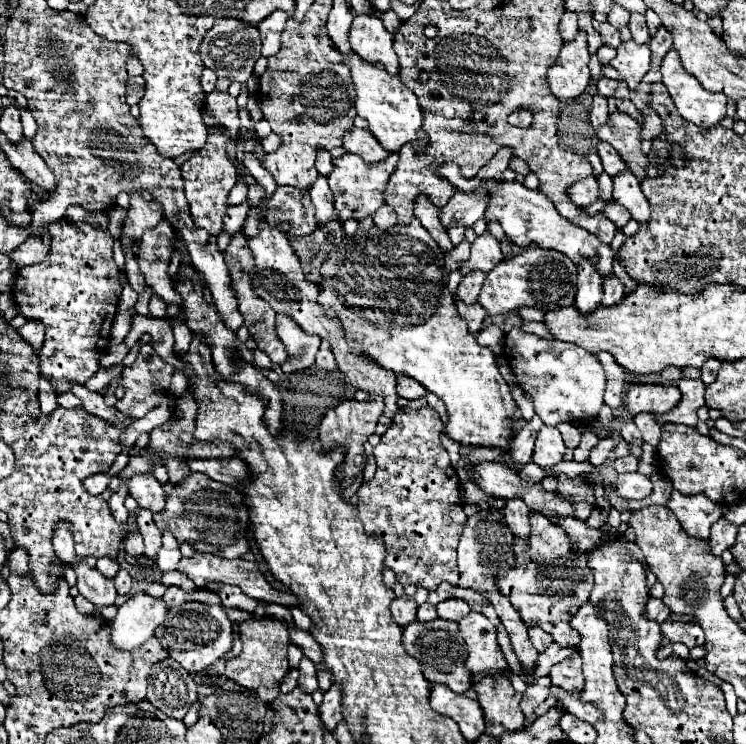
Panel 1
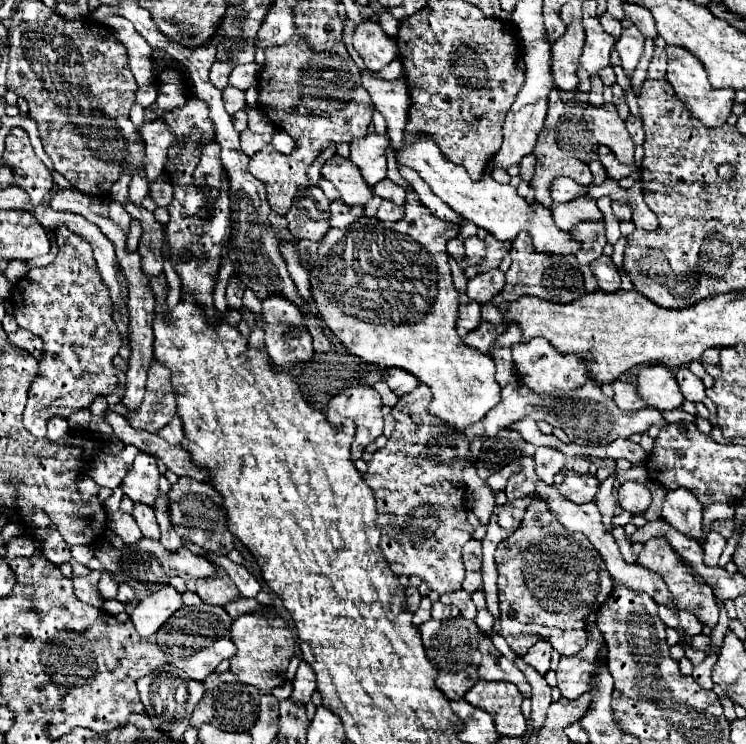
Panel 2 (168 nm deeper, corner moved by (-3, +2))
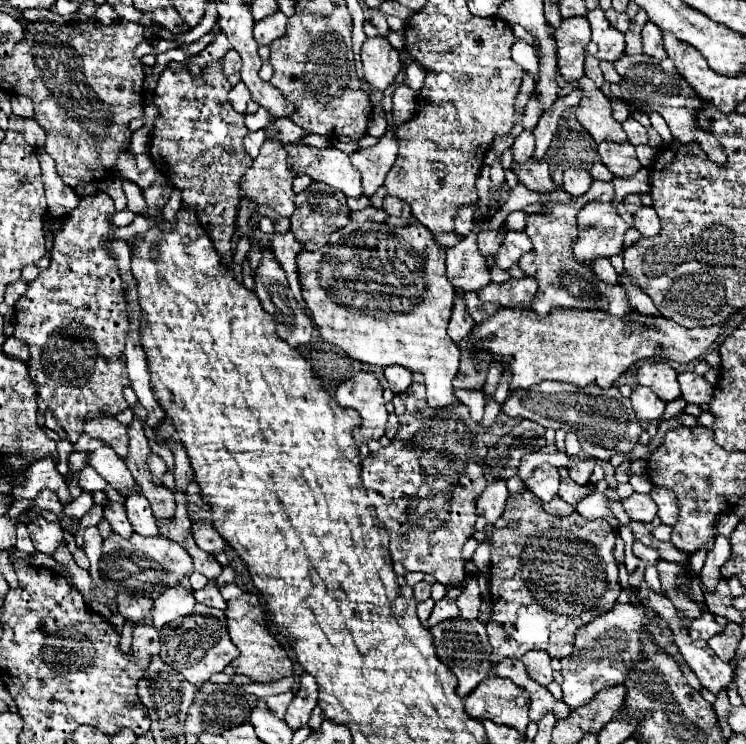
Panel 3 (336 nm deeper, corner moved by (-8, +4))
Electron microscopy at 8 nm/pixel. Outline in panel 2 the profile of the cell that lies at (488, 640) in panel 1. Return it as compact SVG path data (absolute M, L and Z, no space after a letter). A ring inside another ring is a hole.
M479 632L479 652L481 652L481 664L479 664L479 678L481 680L507 680L513 682L523 696L531 696L531 686L525 680L523 672L515 666L515 662L507 660L491 642L491 638L485 632Z

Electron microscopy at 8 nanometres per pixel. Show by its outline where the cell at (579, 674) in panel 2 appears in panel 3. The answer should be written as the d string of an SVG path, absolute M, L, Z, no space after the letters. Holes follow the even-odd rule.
M632 602L628 604L614 604L614 608L610 612L604 612L602 616L598 616L596 620L592 620L590 624L584 624L582 628L578 628L576 632L576 648L572 652L572 656L562 658L562 700L574 710L580 708L584 704L588 704L600 690L610 688L610 686L618 686L624 684L626 674L630 670L634 670L634 664L644 660L644 652L642 652L642 644L640 644L640 632L650 634L652 642L656 646L660 646L662 650L666 650L678 664L684 664L682 654L678 650L678 646L674 644L672 632L666 624L666 620L658 620L652 622L650 614L654 614L650 608L646 606L636 606Z

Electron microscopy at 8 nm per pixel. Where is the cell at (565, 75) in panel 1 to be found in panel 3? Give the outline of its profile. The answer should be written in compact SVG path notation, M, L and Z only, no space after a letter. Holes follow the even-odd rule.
M574 16L562 20L554 30L558 70L566 82L580 80L584 76L584 56L586 44L590 42L590 24L584 16Z

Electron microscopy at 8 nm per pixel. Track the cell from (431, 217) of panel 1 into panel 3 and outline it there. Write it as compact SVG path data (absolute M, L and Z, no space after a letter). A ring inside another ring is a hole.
M458 294L456 300L454 300L454 308L452 308L452 318L450 318L450 326L448 326L448 336L450 336L454 342L460 342L460 340L468 338L472 326L474 326L474 320L472 320L470 314L466 312L464 298Z

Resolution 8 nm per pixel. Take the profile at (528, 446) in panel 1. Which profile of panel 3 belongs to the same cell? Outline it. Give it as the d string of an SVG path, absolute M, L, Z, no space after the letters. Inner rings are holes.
M496 480L484 488L484 492L476 498L476 514L486 518L486 524L494 524L502 512L508 498L508 488L504 480Z

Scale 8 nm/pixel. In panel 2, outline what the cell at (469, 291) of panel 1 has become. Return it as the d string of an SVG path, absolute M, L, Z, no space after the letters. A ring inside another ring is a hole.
M499 268L489 270L483 274L477 274L467 282L467 296L479 304L487 304L495 294L501 292L503 284L505 284L505 274Z

